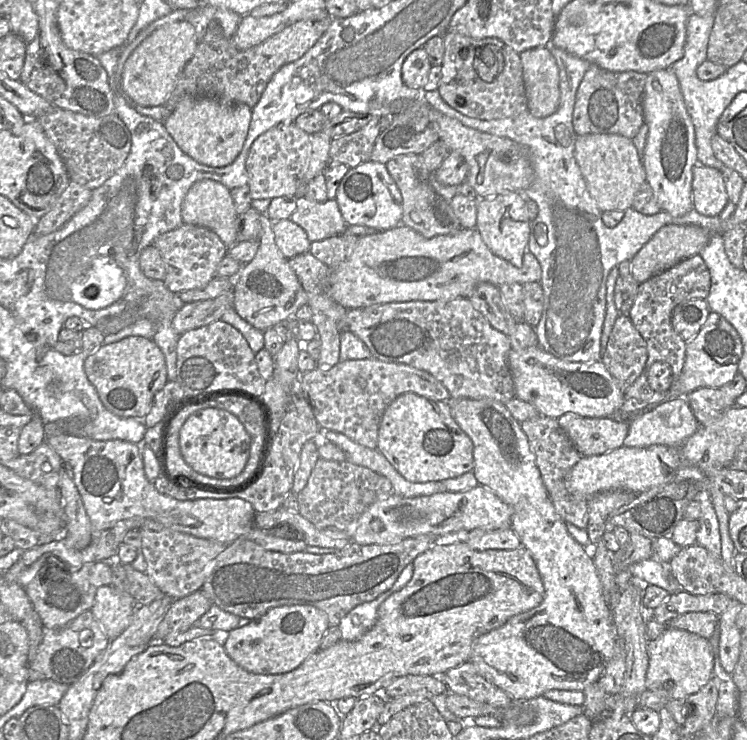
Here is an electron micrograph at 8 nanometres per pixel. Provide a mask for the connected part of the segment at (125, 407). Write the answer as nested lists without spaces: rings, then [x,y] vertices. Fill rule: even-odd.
[[[130,336],[111,344],[102,344],[86,357],[84,370],[103,405],[121,417],[144,418],[154,397],[168,382],[165,357],[153,339]]]

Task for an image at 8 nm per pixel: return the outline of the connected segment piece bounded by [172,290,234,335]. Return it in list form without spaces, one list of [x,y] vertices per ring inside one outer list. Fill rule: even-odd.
[[[229,290],[210,300],[185,303],[173,318],[174,330],[182,335],[188,330],[221,320],[226,310],[233,308],[234,293]]]

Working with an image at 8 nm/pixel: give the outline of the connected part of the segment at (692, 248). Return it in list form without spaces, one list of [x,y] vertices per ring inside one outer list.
[[[664,225],[652,235],[630,260],[631,275],[639,284],[643,283],[657,273],[672,267],[679,261],[699,254],[709,239],[710,232],[696,225]]]

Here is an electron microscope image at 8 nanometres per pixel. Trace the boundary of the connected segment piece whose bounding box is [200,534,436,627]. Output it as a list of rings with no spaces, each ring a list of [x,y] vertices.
[[[430,534],[406,538],[396,544],[359,545],[350,542],[346,547],[330,554],[306,552],[281,553],[269,551],[245,537],[229,544],[216,558],[216,564],[201,587],[203,594],[222,610],[240,618],[254,620],[267,611],[280,606],[310,605],[326,613],[330,627],[340,621],[356,606],[375,600],[389,590],[402,570],[415,558],[430,548],[435,541]]]

